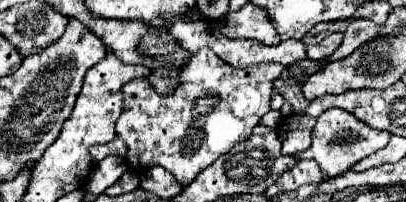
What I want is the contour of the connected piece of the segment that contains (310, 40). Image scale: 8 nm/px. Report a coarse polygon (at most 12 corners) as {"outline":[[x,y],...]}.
{"outline":[[352,18],[320,22],[302,38],[318,44],[332,32],[344,32]]}

